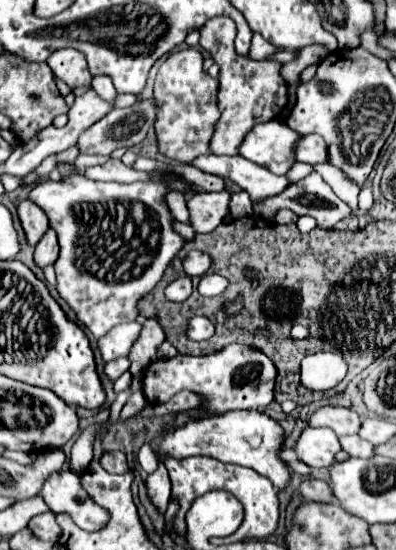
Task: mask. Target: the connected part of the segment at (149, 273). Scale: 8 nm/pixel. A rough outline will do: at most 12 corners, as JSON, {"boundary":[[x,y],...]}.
{"boundary":[[155,170],[69,176],[29,200],[57,290],[95,338],[139,316],[185,246]]}

